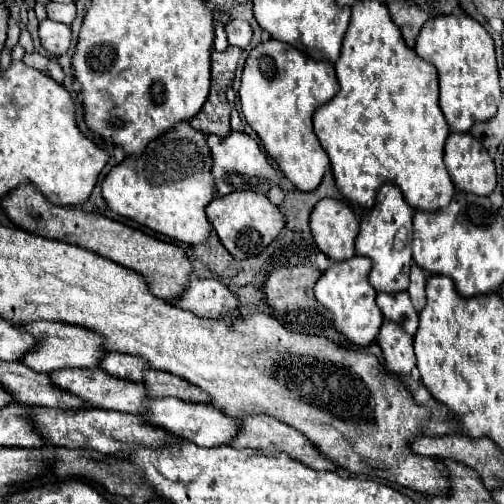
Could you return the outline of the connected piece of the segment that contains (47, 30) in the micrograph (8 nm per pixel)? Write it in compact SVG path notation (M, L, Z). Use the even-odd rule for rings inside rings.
M45 19L39 25L39 37L41 37L41 45L47 49L49 55L61 57L67 53L71 45L71 27Z

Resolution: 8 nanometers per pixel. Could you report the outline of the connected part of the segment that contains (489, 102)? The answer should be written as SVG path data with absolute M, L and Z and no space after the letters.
M443 15L429 19L417 37L415 53L439 71L439 105L453 133L467 133L475 123L495 117L501 99L495 45L475 19L469 15Z

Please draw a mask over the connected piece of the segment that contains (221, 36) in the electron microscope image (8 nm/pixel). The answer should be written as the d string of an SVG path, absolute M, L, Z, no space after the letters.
M215 19L213 25L215 25L215 43L213 43L213 49L223 51L223 49L229 47L229 43L227 43L227 35L225 35L225 29L223 29L223 21Z

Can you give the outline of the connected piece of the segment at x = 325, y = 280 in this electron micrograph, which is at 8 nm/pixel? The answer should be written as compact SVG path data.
M355 255L345 263L331 263L331 267L321 275L321 279L315 285L315 297L333 315L335 329L351 345L359 345L359 347L373 343L383 323L383 315L375 303L377 291L367 281L369 271L371 271L371 259Z

